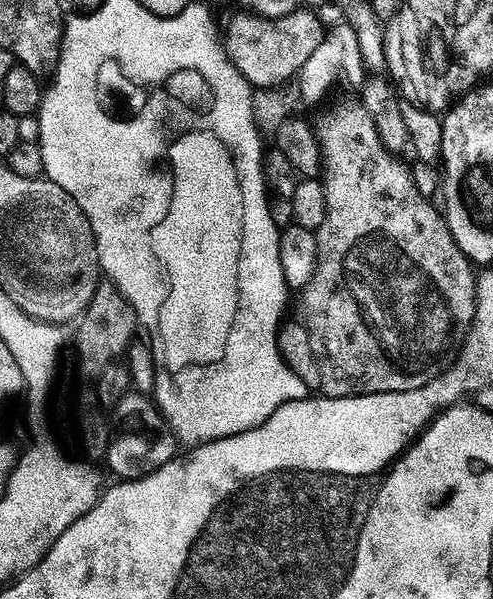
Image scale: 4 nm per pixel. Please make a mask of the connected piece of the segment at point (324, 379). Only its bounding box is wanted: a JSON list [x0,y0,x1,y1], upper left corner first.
[278,101,476,398]

